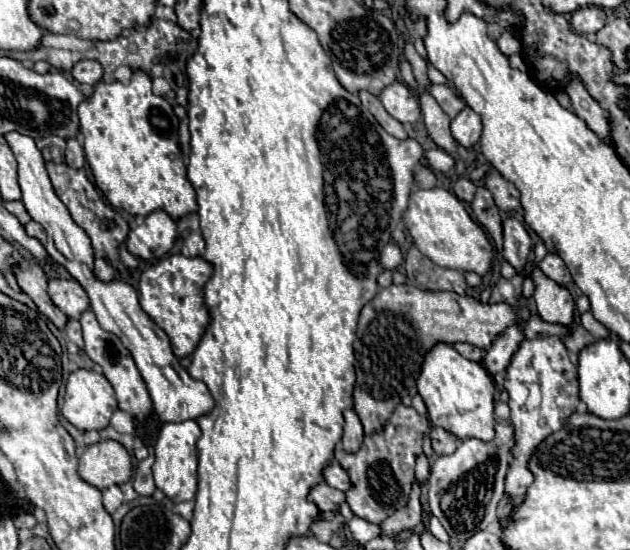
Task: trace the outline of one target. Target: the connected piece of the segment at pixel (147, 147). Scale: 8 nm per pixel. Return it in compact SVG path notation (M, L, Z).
M141 69L133 71L129 83L121 81L95 83L93 93L81 101L79 131L83 133L85 157L95 175L97 187L103 191L103 195L115 209L123 209L131 215L149 215L155 209L163 209L173 219L197 211L195 189L187 179L185 159L177 145L177 127L179 121L173 113L173 107L163 97L153 95L151 79Z

